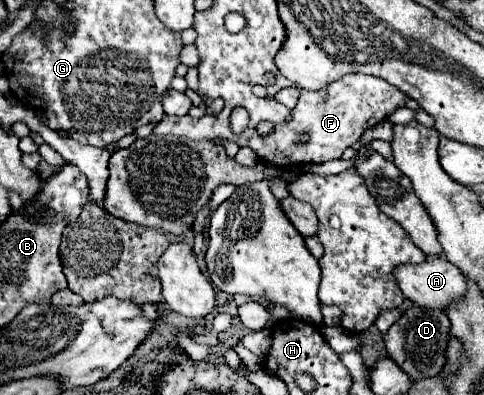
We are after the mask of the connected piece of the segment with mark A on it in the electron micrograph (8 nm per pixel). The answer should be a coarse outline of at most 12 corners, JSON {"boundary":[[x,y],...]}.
{"boundary":[[444,258],[396,268],[402,294],[448,310],[466,278]]}

